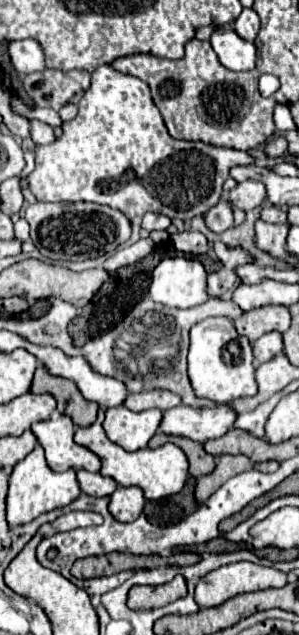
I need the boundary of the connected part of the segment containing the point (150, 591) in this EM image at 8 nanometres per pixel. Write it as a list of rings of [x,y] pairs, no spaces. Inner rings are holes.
[[[176,576],[172,582],[162,586],[132,586],[128,594],[128,606],[132,610],[152,610],[162,608],[184,596],[186,596],[186,582],[182,576]]]

